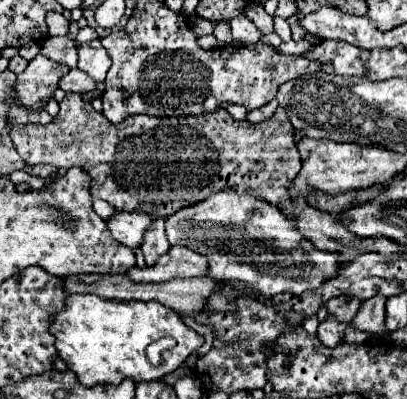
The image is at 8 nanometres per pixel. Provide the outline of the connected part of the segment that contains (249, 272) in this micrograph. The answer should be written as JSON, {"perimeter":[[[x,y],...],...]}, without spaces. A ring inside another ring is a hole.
{"perimeter":[[[222,190],[200,204],[182,208],[166,220],[166,234],[172,246],[182,244],[208,256],[220,254],[212,256],[208,270],[208,276],[220,282],[220,292],[212,294],[208,300],[208,306],[218,312],[234,308],[234,298],[238,294],[232,290],[232,284],[238,280],[250,284],[262,298],[270,298],[280,292],[302,294],[310,288],[314,290],[340,270],[334,252],[316,250],[312,242],[300,236],[294,220],[288,220],[272,204],[256,200],[250,192]]]}

